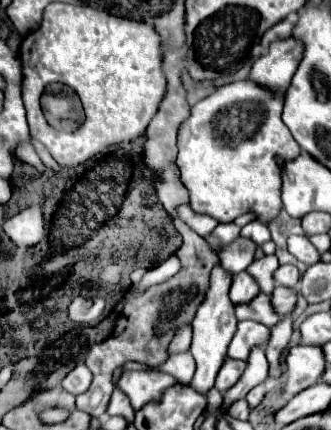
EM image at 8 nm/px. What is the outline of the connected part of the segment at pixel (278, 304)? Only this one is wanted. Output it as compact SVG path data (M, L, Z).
M278 285L272 293L272 307L280 317L286 317L288 313L294 311L296 305L296 293L294 289L282 289L282 285Z

